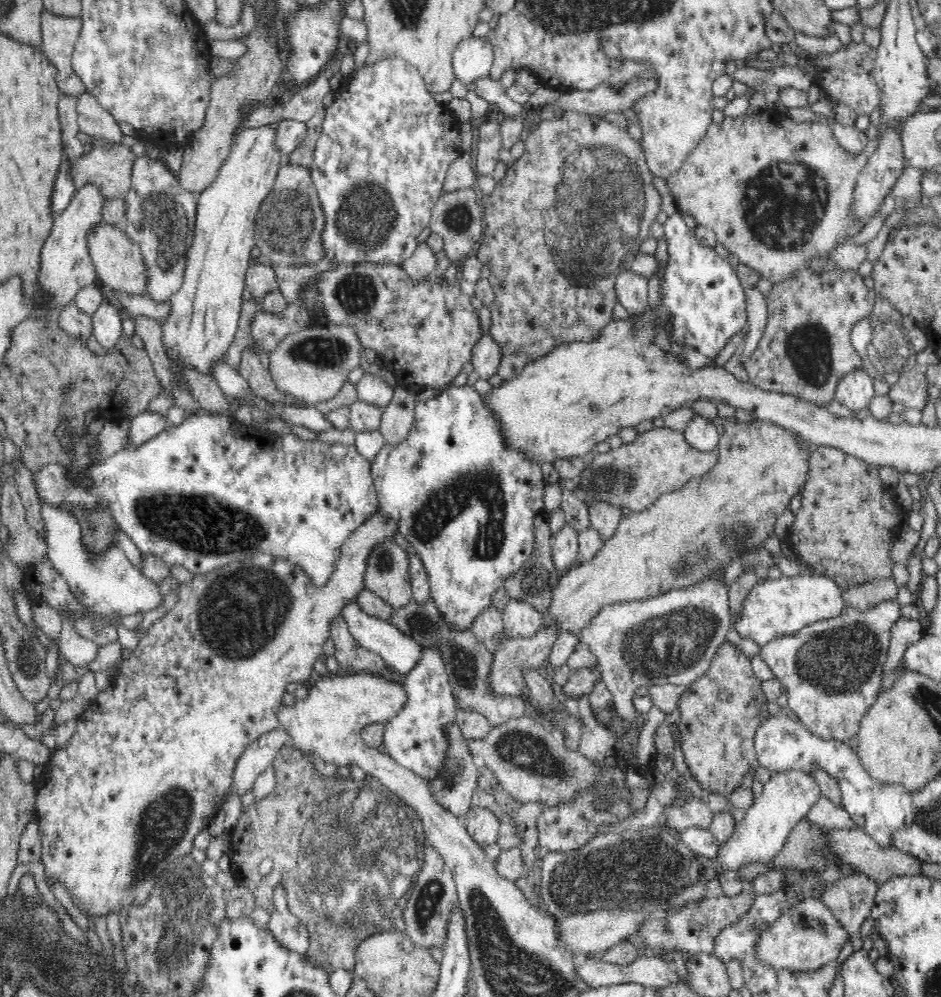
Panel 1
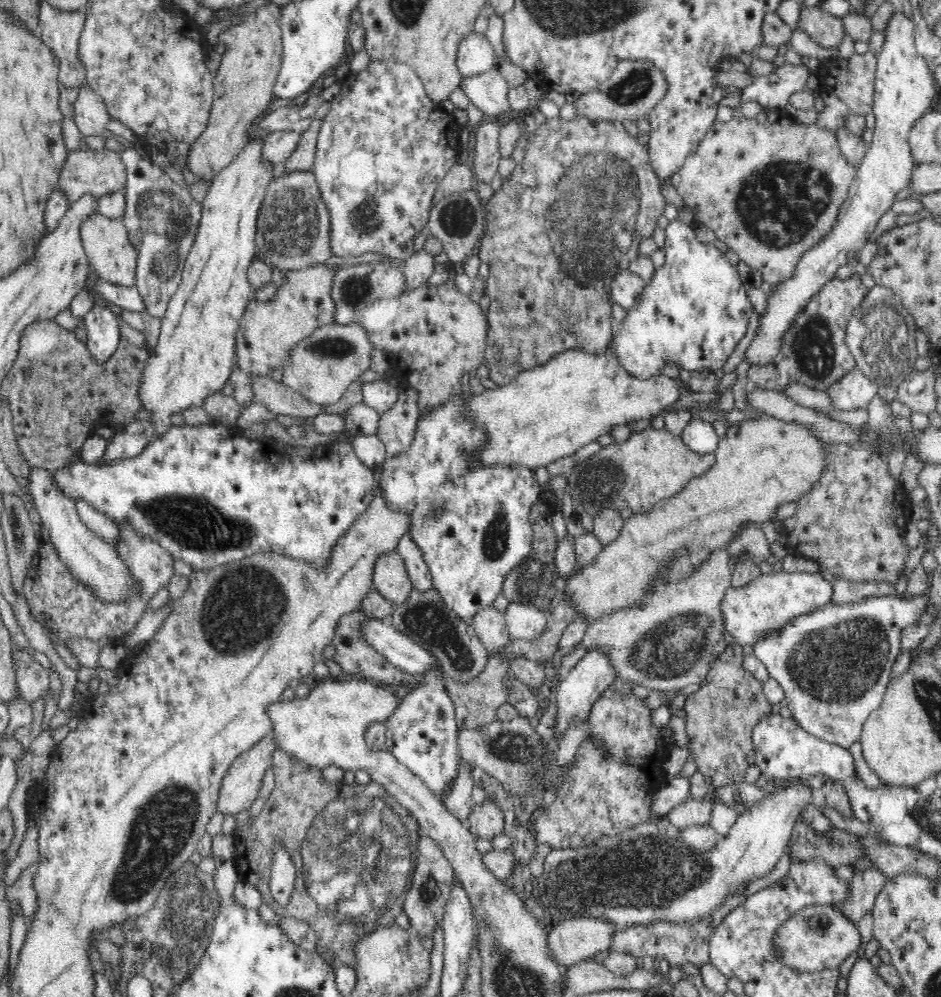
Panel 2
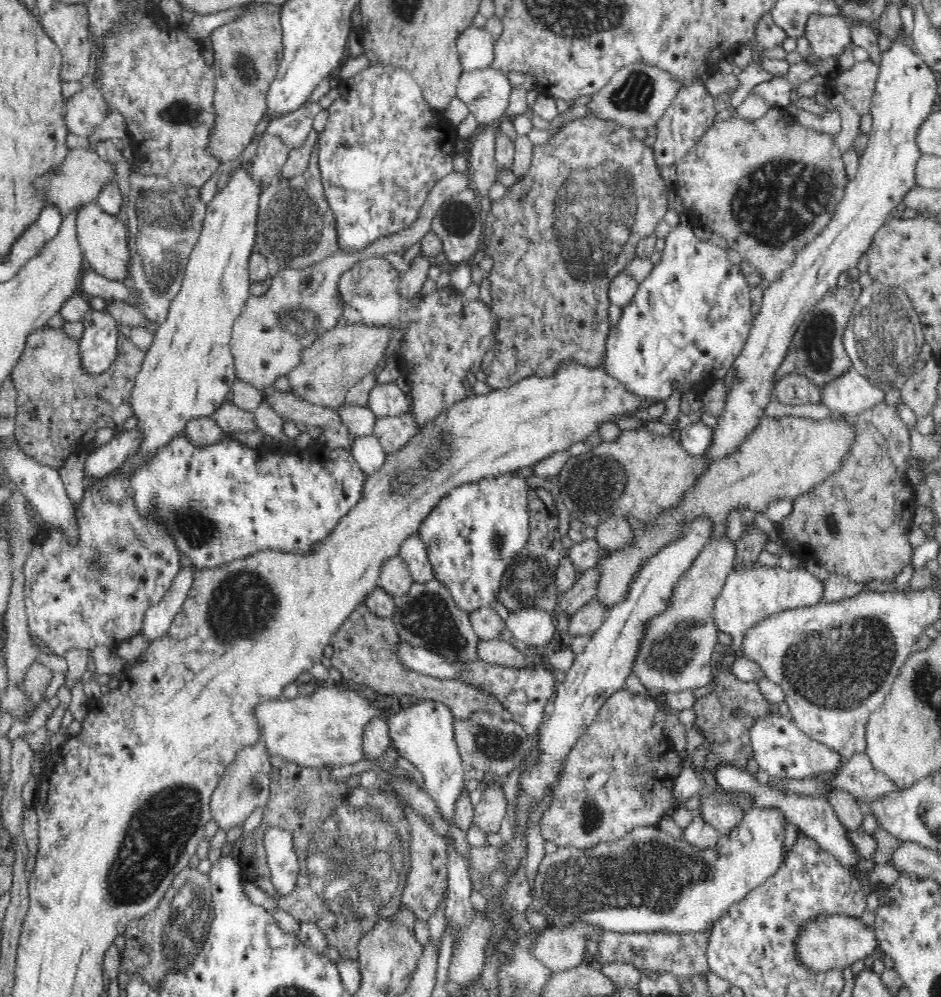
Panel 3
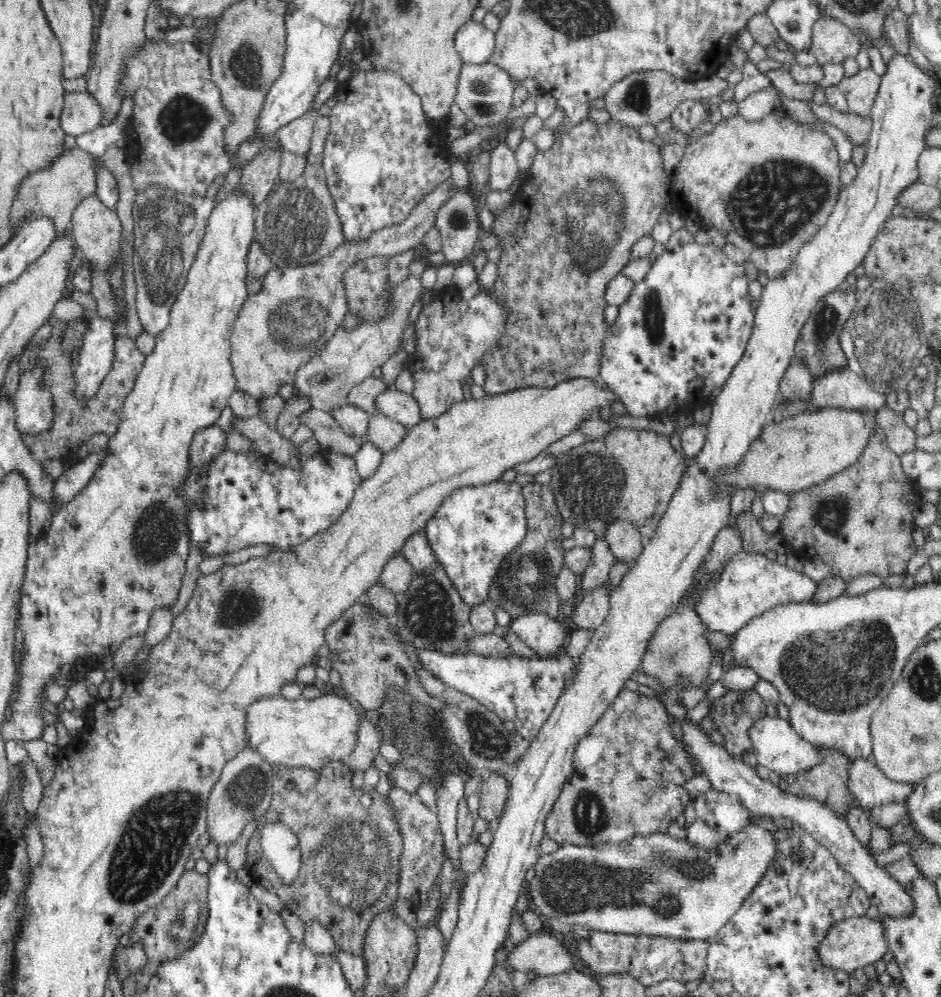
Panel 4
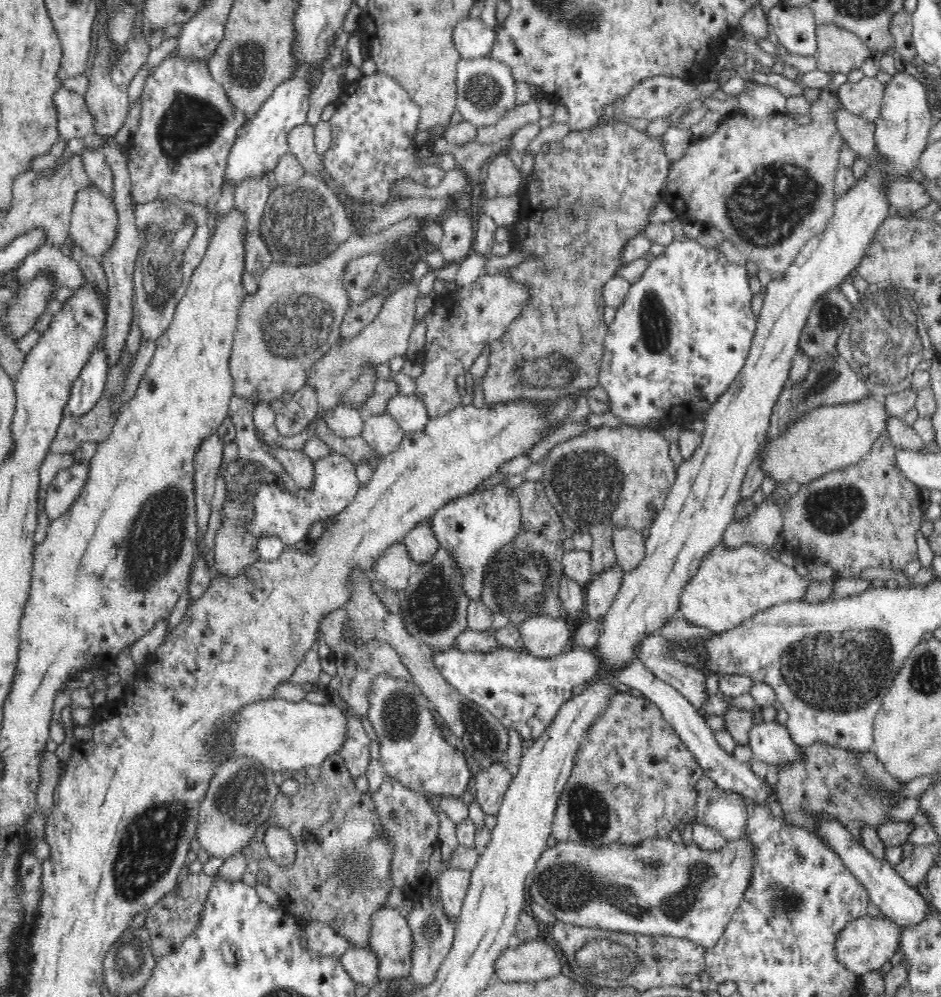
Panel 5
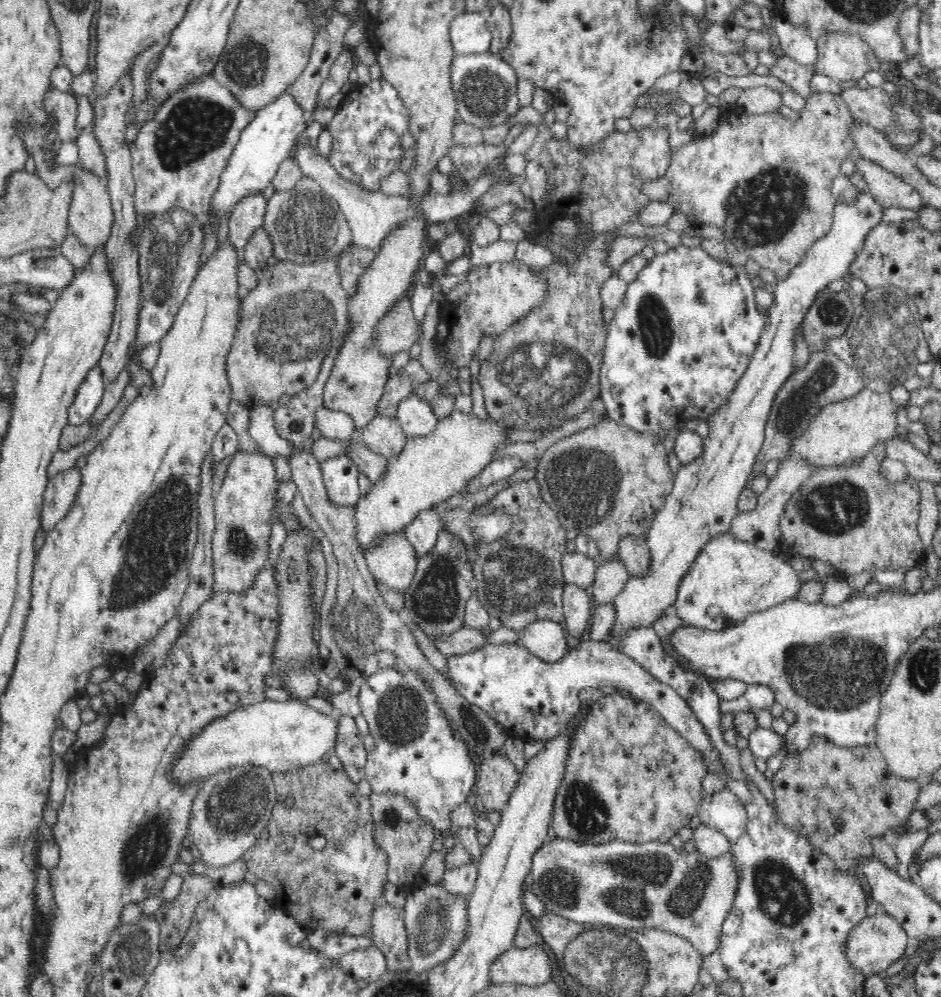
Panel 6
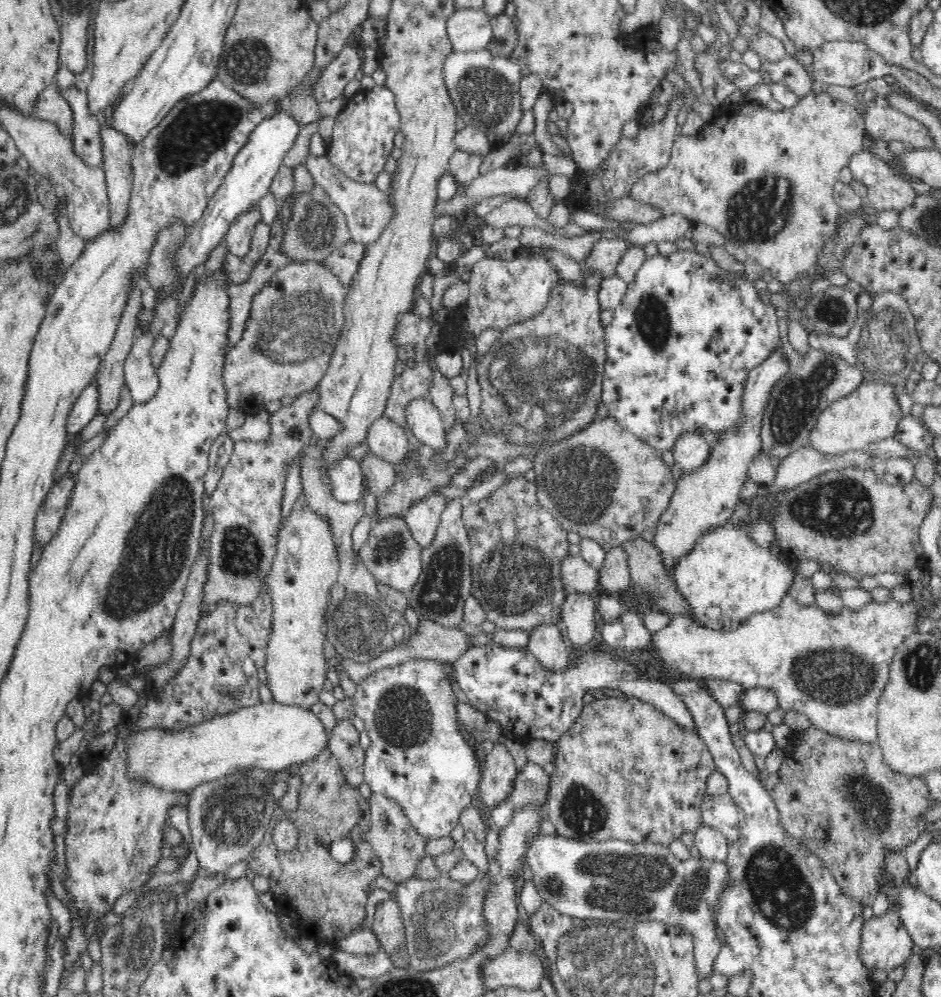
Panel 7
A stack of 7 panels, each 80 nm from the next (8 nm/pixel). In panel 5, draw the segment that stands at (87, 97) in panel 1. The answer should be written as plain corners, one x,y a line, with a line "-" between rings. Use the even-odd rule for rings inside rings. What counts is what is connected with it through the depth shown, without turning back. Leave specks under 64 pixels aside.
62,86
54,92
53,101
58,111
59,138
68,141
94,134
94,117
88,110
85,97

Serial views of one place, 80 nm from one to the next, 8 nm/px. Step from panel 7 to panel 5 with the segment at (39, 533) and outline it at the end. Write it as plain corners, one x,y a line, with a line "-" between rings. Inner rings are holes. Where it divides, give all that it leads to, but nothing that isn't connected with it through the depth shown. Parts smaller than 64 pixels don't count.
74,463
67,469
60,469
54,476
46,489
46,495
44,497
44,511
47,515
49,522
62,516
69,508
71,504
77,499
84,484
88,478
88,465

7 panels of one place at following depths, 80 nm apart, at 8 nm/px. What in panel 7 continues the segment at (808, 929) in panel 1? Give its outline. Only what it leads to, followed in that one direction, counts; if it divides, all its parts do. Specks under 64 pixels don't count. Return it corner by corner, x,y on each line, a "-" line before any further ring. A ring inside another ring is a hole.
890,909
880,918
872,917
863,924
859,954
861,954
863,966
872,970
878,976
885,975
899,966
906,967
910,958
916,955
918,948
899,917
898,912

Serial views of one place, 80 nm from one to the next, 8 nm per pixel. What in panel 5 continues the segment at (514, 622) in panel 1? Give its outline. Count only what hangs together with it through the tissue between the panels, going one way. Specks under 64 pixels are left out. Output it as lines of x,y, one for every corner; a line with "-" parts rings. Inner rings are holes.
536,615
518,626
524,650
538,658
550,658
564,653
573,630
565,619

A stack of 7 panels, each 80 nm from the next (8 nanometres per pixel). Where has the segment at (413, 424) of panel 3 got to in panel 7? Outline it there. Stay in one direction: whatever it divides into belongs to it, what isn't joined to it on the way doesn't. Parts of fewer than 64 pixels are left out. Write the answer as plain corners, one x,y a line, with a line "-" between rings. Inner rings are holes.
388,417
378,418
364,440
372,454
389,463
397,463
406,456
410,441
411,435

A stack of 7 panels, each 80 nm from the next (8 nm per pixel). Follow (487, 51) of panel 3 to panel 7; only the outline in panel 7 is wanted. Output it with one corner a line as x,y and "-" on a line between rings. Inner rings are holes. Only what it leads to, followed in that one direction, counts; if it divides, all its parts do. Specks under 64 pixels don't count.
483,9
456,10
446,22
446,34
454,51
486,49
493,36
491,18

